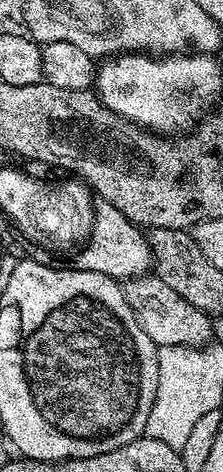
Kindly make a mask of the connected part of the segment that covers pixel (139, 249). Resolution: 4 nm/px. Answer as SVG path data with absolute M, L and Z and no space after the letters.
M96 197L93 208L93 231L90 232L89 241L76 251L76 269L102 274L114 280L142 277L148 271L145 269L153 266L153 251L149 248L148 237L142 233L136 222L123 216L110 201Z

